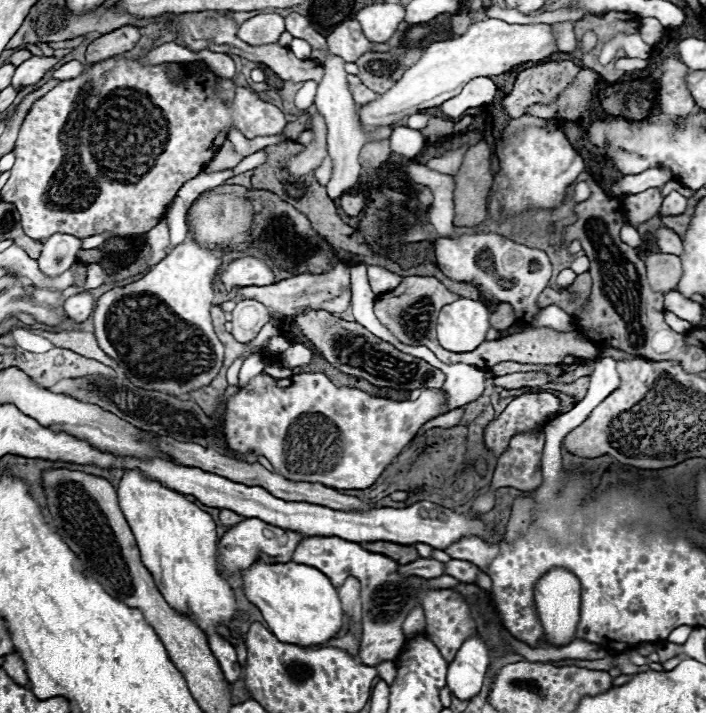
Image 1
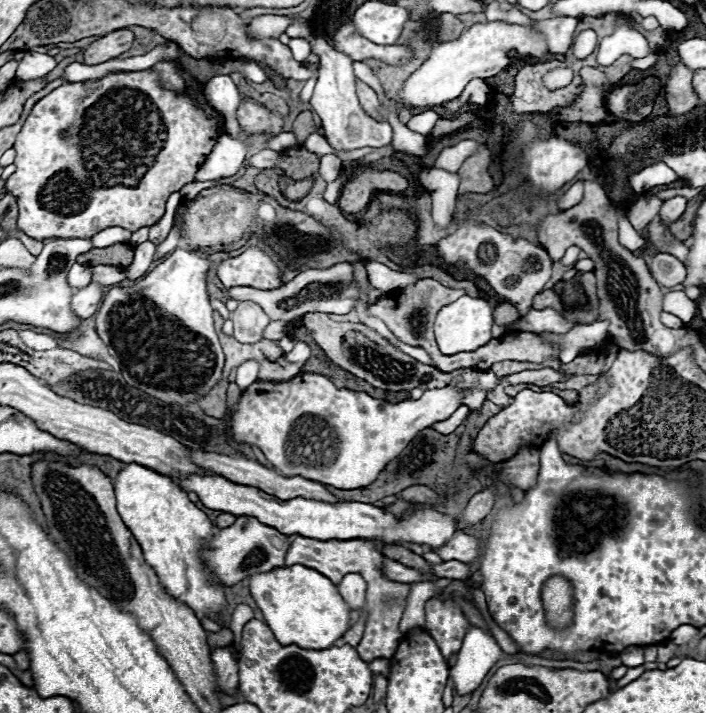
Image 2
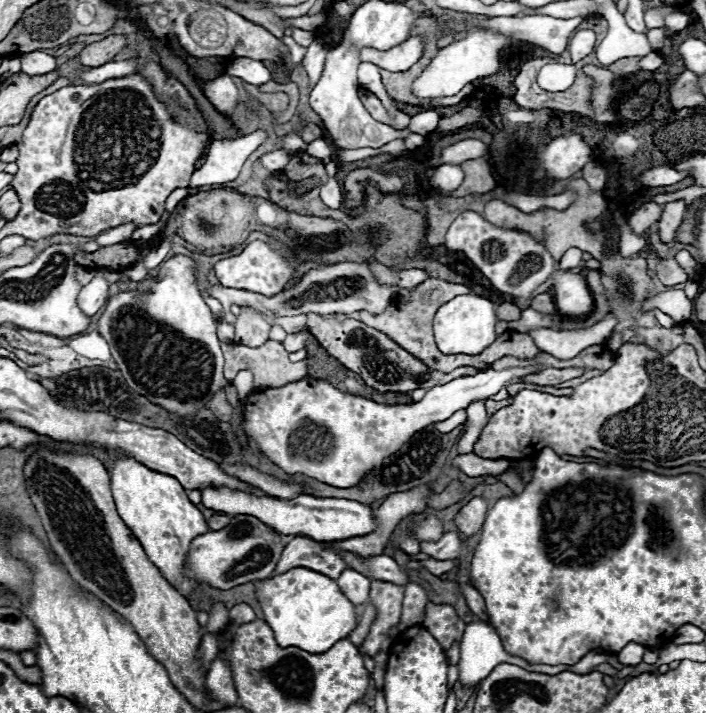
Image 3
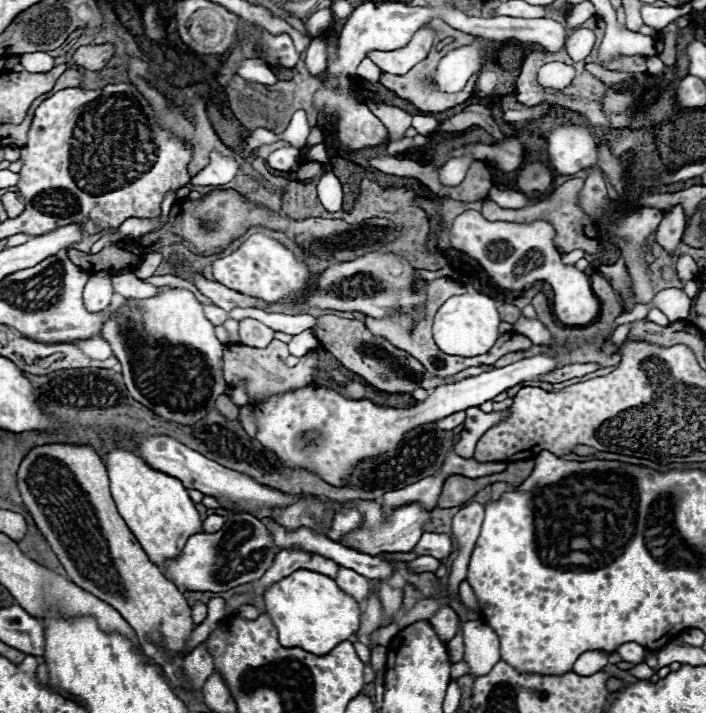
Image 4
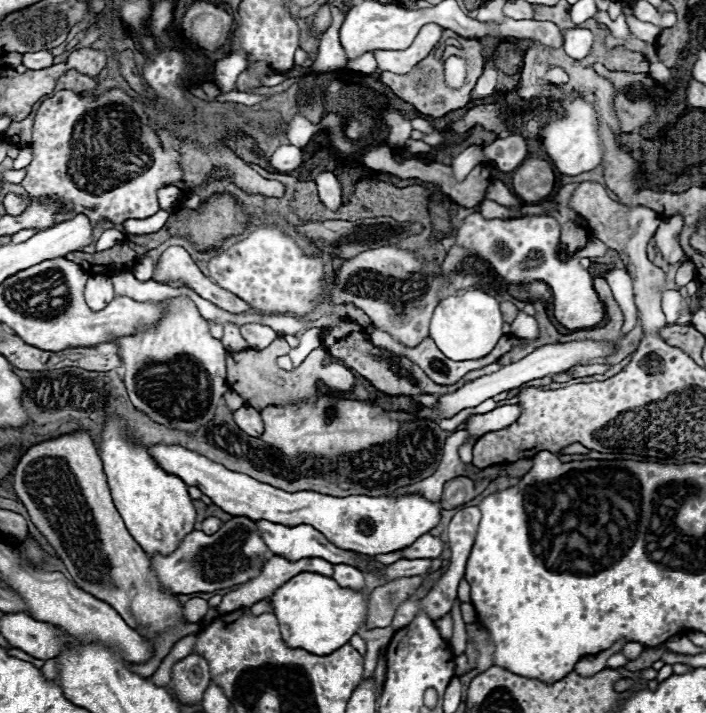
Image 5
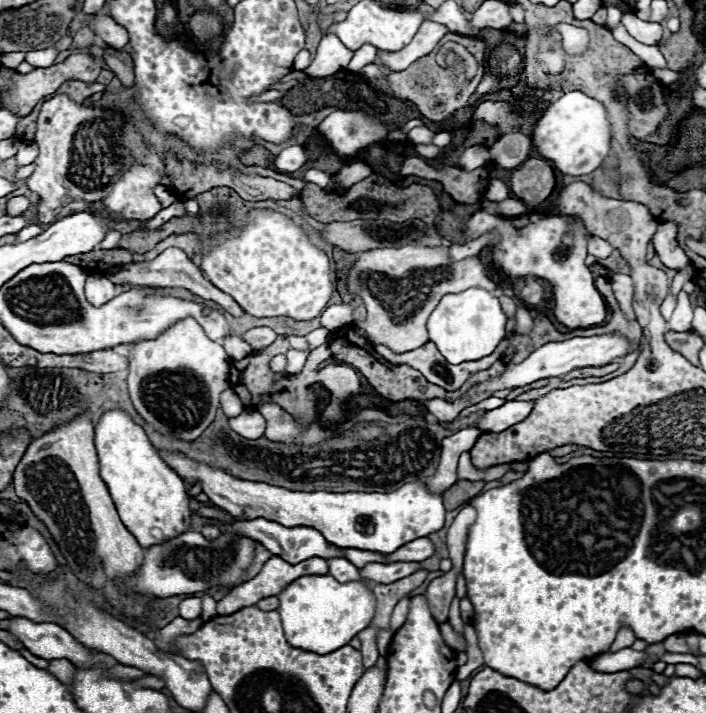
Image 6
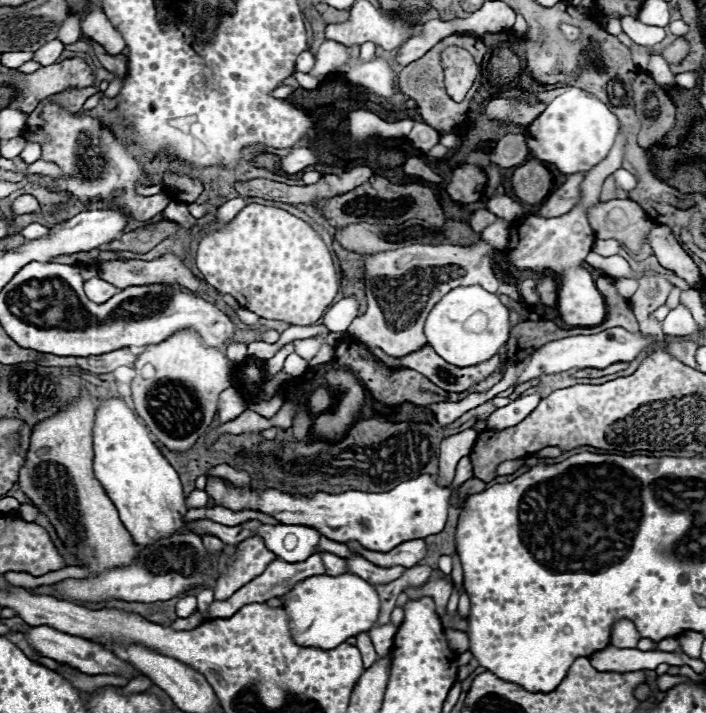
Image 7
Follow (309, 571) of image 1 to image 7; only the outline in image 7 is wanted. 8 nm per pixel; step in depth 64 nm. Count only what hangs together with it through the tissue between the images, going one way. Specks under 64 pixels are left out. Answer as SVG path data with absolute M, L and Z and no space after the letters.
M356 574L342 576L312 576L296 584L288 594L284 594L284 610L290 616L292 636L302 646L316 646L332 650L350 636L358 636L374 628L380 610L380 598L374 584L358 578Z

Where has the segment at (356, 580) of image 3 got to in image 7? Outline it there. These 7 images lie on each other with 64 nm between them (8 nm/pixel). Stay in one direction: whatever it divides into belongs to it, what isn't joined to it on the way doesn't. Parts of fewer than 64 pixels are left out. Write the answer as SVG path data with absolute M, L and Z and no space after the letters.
M322 552L322 562L324 562L324 568L326 568L326 574L330 576L340 576L340 574L346 574L346 564L344 564L344 558L338 558L330 552Z

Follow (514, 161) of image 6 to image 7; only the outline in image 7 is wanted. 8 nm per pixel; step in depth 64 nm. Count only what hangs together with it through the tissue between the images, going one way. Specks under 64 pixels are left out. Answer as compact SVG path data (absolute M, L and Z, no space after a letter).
M506 134L492 152L492 162L502 168L516 168L528 160L528 148L522 134Z

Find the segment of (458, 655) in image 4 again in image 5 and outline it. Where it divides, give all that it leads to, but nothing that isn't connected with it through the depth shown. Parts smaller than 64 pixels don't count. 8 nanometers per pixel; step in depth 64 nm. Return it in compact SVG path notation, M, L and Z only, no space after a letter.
M460 600L454 602L450 614L452 614L452 620L454 620L454 636L450 640L450 646L452 646L452 652L456 656L460 656L460 654L464 654L466 640L468 640L468 636L466 636L466 624L462 620L462 614L460 614Z

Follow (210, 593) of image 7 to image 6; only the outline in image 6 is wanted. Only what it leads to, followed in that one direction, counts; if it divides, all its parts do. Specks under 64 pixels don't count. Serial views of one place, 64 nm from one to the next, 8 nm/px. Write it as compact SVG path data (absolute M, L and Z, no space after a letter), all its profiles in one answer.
M204 594L202 596L202 614L200 614L200 618L204 622L208 622L214 616L216 616L216 600L210 594Z

